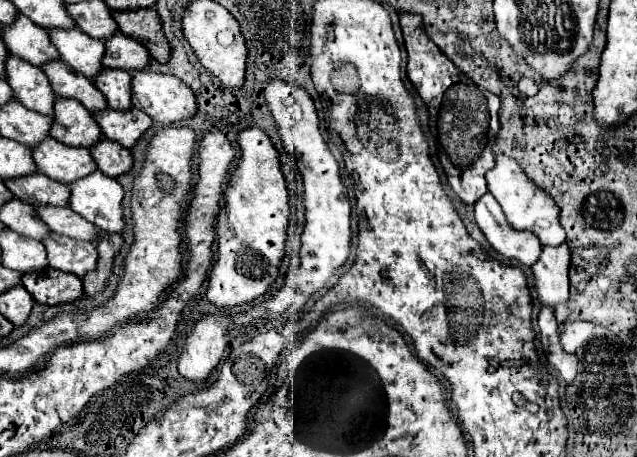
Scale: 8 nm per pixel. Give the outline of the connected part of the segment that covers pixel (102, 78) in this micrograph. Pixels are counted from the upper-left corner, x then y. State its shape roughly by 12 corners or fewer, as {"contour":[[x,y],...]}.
{"contour":[[105,69],[95,85],[107,105],[129,111],[131,75],[121,69]]}

